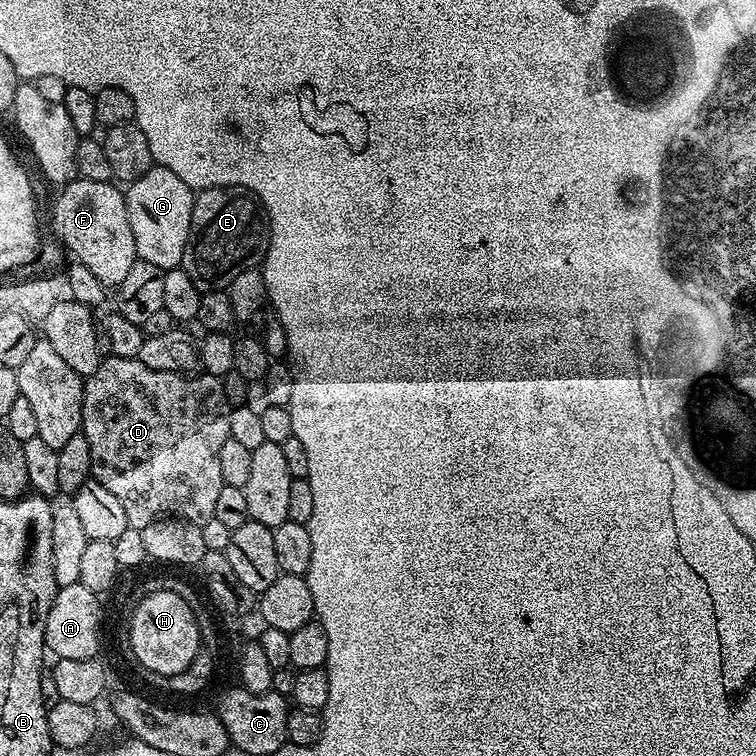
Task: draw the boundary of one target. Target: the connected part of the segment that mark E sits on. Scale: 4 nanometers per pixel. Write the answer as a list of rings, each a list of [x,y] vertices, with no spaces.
[[[205,188],[194,196],[190,238],[180,267],[202,294],[226,290],[242,270],[263,265],[269,239],[268,214],[252,193],[238,188]]]

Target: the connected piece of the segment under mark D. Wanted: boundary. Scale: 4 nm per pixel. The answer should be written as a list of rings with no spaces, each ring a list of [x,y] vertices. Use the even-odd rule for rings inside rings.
[[[109,356],[101,359],[98,370],[94,370],[92,376],[84,380],[84,397],[82,398],[82,418],[80,427],[86,442],[90,442],[90,458],[92,459],[91,479],[97,484],[106,486],[122,510],[126,510],[126,522],[130,528],[145,528],[150,522],[164,518],[179,518],[189,520],[191,524],[205,524],[214,517],[214,505],[218,502],[218,493],[225,484],[222,478],[222,469],[218,463],[218,453],[222,450],[222,442],[226,442],[230,434],[230,414],[233,405],[226,398],[226,390],[222,390],[222,379],[218,376],[207,374],[181,374],[179,372],[167,372],[166,370],[150,370],[139,358],[118,358]]]

